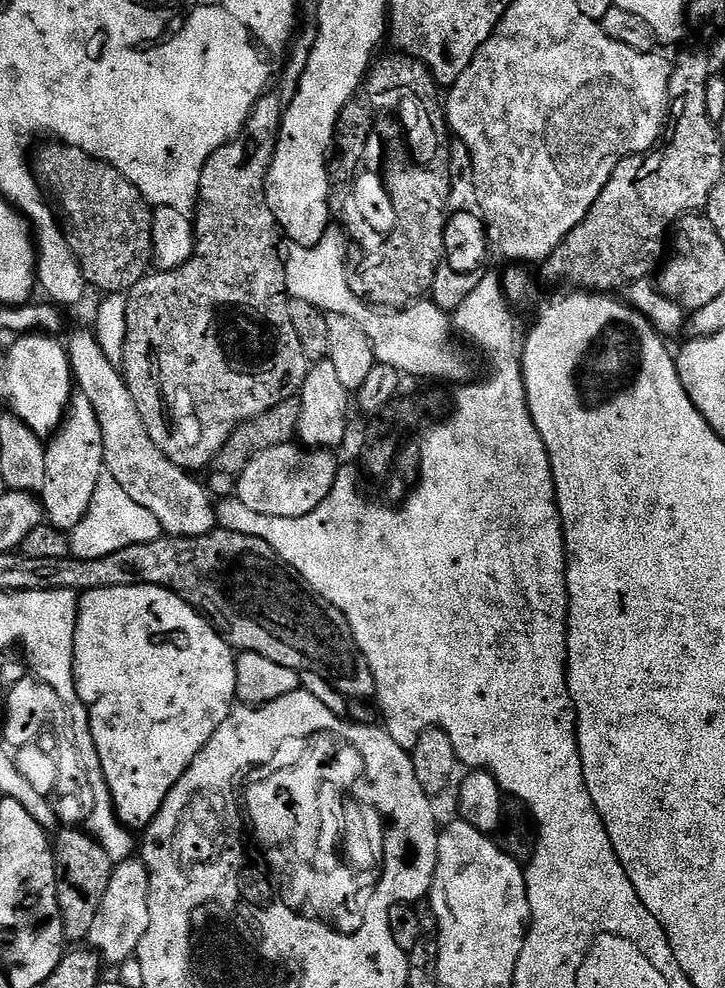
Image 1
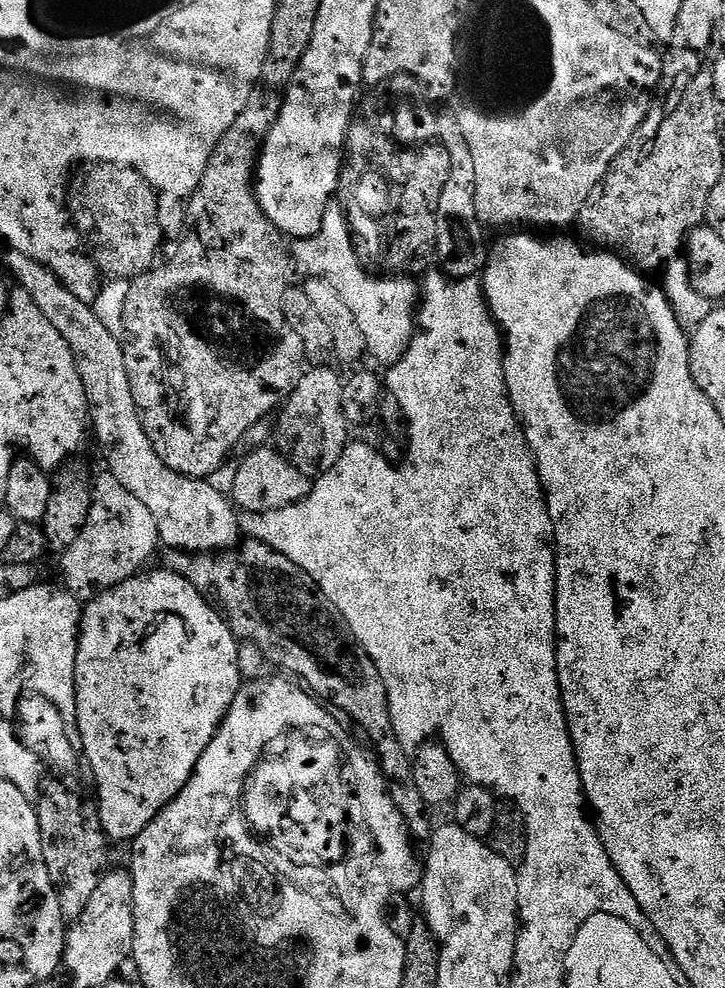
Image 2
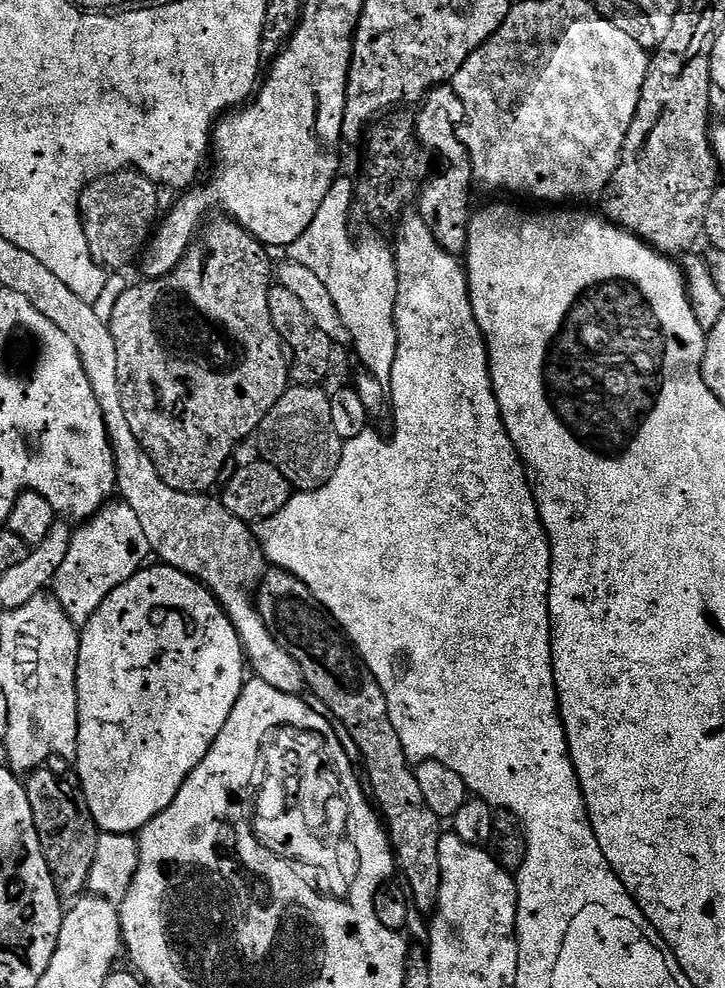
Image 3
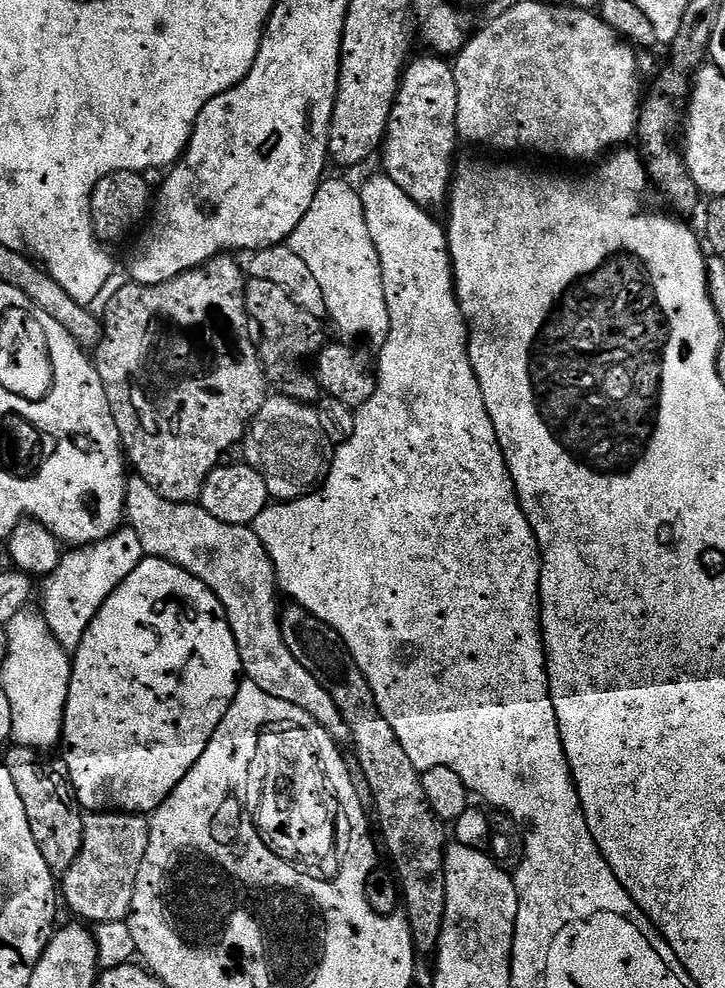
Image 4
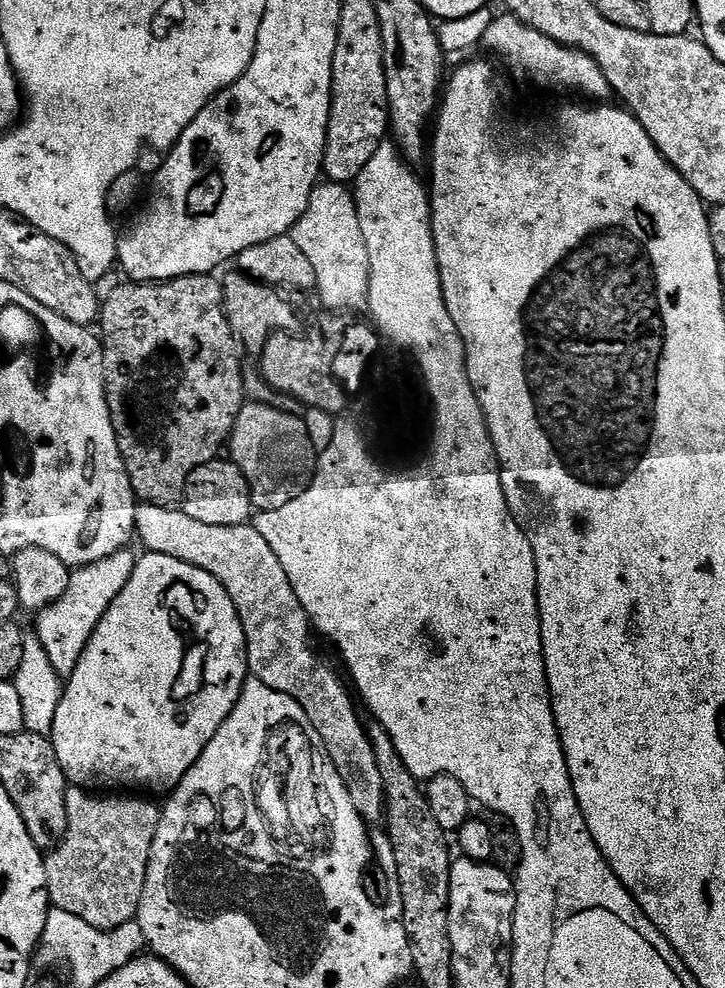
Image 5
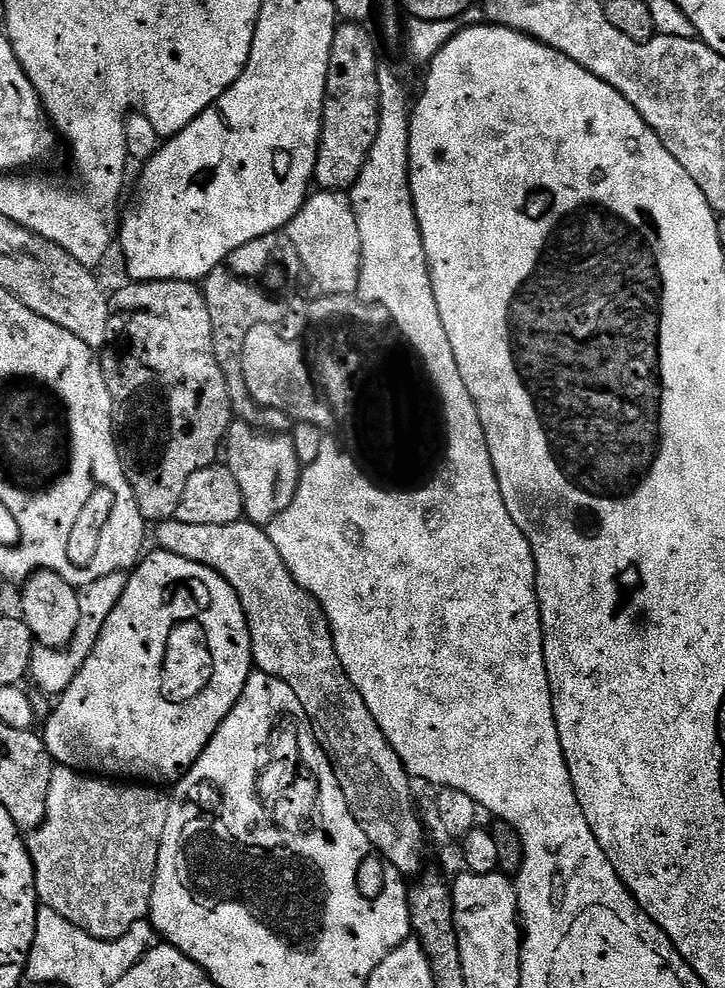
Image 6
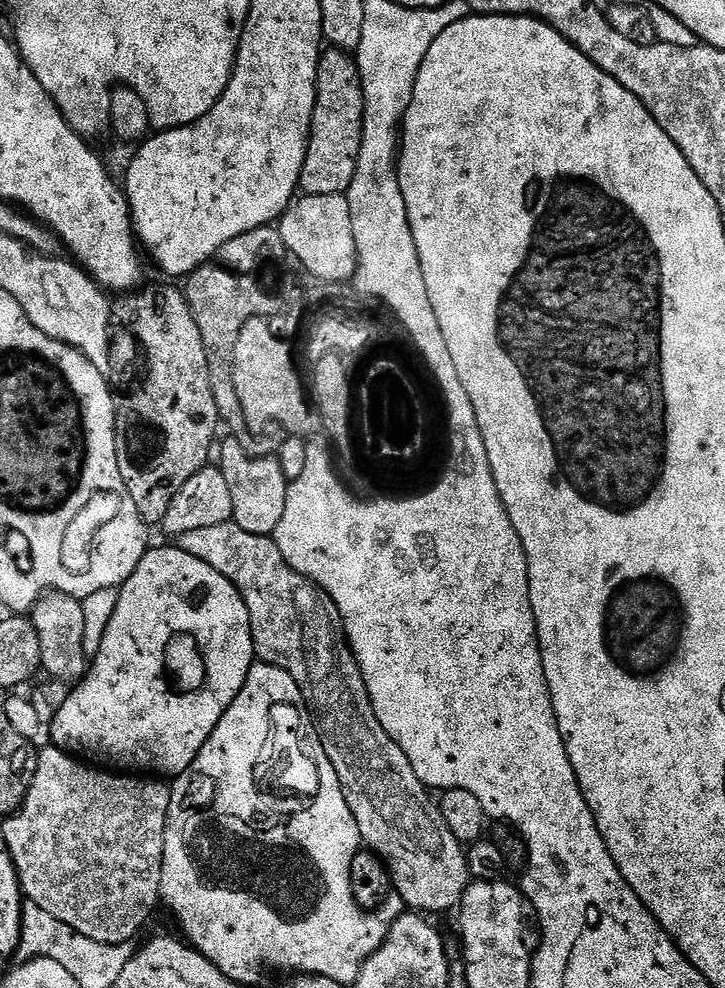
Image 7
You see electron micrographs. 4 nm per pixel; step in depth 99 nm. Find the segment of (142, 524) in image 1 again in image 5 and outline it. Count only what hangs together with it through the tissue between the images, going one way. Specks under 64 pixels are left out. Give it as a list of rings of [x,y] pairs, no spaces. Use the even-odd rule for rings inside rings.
[[[125,550],[83,564],[72,572],[70,586],[66,586],[66,594],[62,594],[58,602],[35,613],[34,634],[42,642],[54,670],[60,677],[71,676],[74,666],[78,666],[78,658],[82,658],[82,650],[86,650],[86,642],[90,642],[98,622],[102,622],[102,614],[110,610],[110,602],[114,602],[114,598],[122,594],[122,586],[130,582],[130,574],[134,574],[137,559],[137,553]]]

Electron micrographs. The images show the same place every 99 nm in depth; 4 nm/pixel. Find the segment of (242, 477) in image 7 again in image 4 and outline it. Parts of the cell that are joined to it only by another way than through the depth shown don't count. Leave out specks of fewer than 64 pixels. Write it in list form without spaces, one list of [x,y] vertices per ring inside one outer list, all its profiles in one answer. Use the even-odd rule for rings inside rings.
[[[269,395],[262,410],[244,433],[243,459],[252,468],[259,468],[273,501],[297,500],[316,491],[332,467],[334,445],[328,440],[317,409],[288,396]]]

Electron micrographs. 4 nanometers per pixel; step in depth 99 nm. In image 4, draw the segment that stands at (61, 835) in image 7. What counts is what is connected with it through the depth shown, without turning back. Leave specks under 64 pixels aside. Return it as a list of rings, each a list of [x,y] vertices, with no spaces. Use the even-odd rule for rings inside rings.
[[[94,812],[84,816],[84,845],[68,872],[62,876],[62,900],[68,903],[73,917],[81,921],[93,920],[99,926],[127,921],[128,911],[134,902],[134,890],[138,882],[138,870],[142,866],[142,858],[146,858],[148,845],[148,820],[143,815],[131,812]]]

